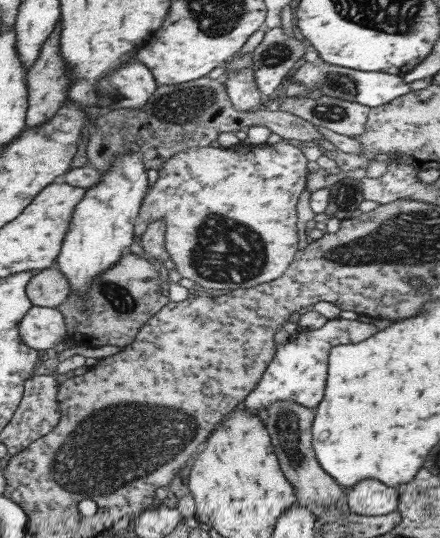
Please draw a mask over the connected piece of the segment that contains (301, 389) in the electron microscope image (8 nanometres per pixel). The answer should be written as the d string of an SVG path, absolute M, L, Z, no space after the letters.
M338 316L327 320L317 330L298 331L285 344L277 345L275 355L265 366L259 382L241 403L242 408L249 414L256 415L259 410L267 410L273 402L289 400L303 408L314 409L324 395L329 350L333 346L361 342L377 331L373 323L363 323L356 319L347 320Z

